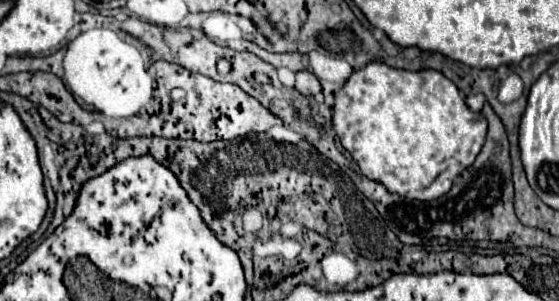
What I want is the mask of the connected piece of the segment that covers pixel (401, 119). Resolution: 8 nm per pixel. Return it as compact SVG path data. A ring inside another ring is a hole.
M370 62L364 68L354 70L350 74L350 78L346 80L346 84L336 92L336 102L332 106L331 122L332 126L334 126L334 132L338 134L338 138L342 142L342 146L358 162L358 166L360 166L360 170L362 170L364 176L368 176L370 180L382 182L390 192L396 192L396 194L400 194L404 198L410 198L410 200L434 200L434 198L442 196L442 192L448 192L450 186L452 186L452 182L454 182L454 178L474 162L474 156L480 152L480 148L484 144L484 138L486 138L486 118L482 118L482 114L472 112L466 106L464 96L460 94L460 90L456 88L456 84L452 80L448 80L442 72L438 72L438 70L418 70L418 72L398 70L398 68L390 68L384 62Z

